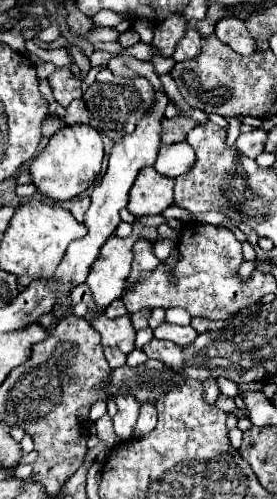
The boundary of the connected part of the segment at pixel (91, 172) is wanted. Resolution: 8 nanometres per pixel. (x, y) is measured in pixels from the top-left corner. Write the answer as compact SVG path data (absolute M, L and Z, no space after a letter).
M73 125L57 131L45 149L35 157L29 167L31 181L39 193L51 197L53 201L69 201L89 189L101 171L103 161L103 141L101 135L91 125Z

